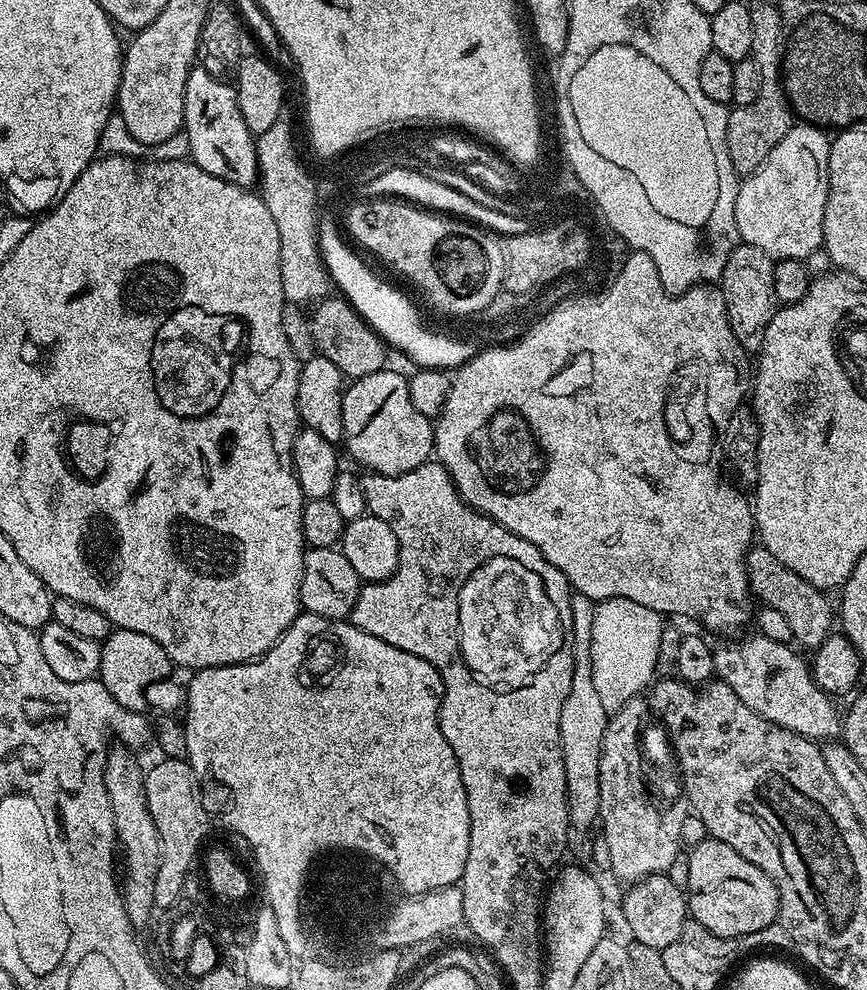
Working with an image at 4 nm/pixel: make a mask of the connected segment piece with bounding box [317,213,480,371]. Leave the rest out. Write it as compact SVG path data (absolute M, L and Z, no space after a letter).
M324 213L317 223L317 240L320 255L328 268L329 279L343 291L343 297L354 305L355 310L384 342L406 354L420 368L456 370L472 360L480 350L479 343L472 338L460 340L438 334L425 326L413 302L398 289L376 276L371 268L342 240L332 215Z

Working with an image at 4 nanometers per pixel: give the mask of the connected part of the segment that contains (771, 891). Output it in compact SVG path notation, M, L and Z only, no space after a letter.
M707 838L690 848L689 886L686 891L688 910L695 923L706 926L710 934L735 938L754 934L777 923L780 915L780 895L770 877L758 870L754 862L746 862L734 846Z

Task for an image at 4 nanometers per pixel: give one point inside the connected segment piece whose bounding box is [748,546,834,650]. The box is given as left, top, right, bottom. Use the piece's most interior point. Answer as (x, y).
(809, 614)

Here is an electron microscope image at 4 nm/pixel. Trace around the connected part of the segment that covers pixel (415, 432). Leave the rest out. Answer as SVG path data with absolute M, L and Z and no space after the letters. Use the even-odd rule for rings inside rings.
M385 370L352 380L344 389L342 426L343 447L348 447L349 454L368 472L406 474L429 463L434 452L433 421L414 410L405 373Z

